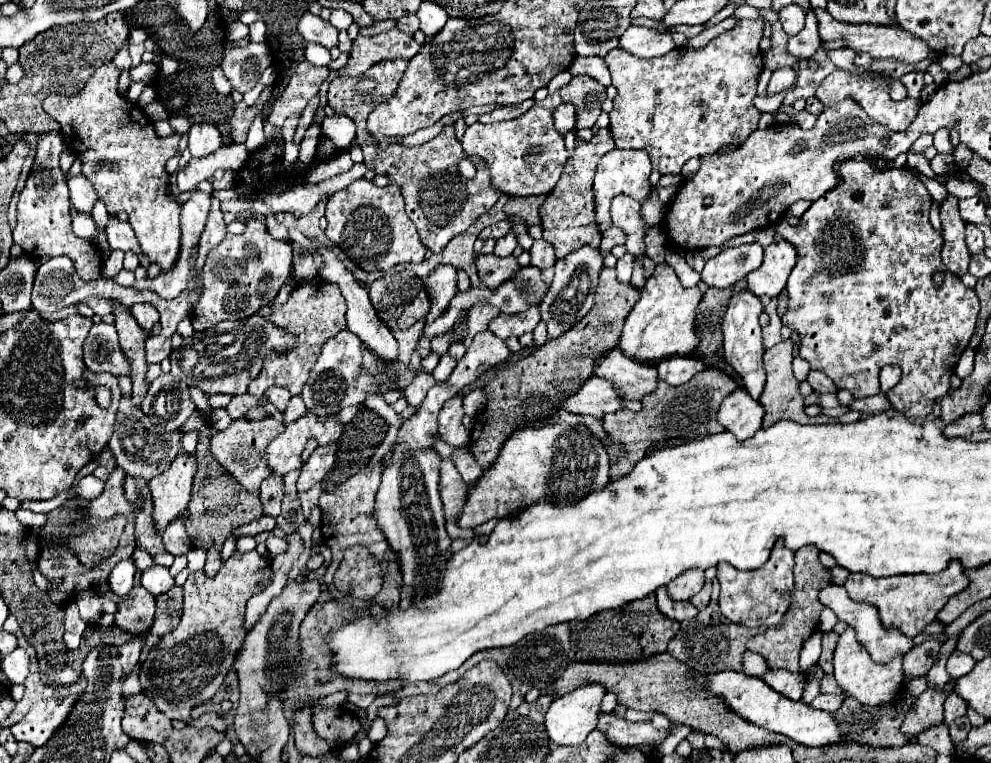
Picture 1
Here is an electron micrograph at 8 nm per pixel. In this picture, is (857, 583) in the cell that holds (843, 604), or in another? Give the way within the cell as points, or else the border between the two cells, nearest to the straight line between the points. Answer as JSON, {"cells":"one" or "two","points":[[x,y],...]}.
{"cells":"two","points":[[844,585],[852,600],[871,604],[878,609],[884,628],[895,628],[904,636],[913,639]]}

